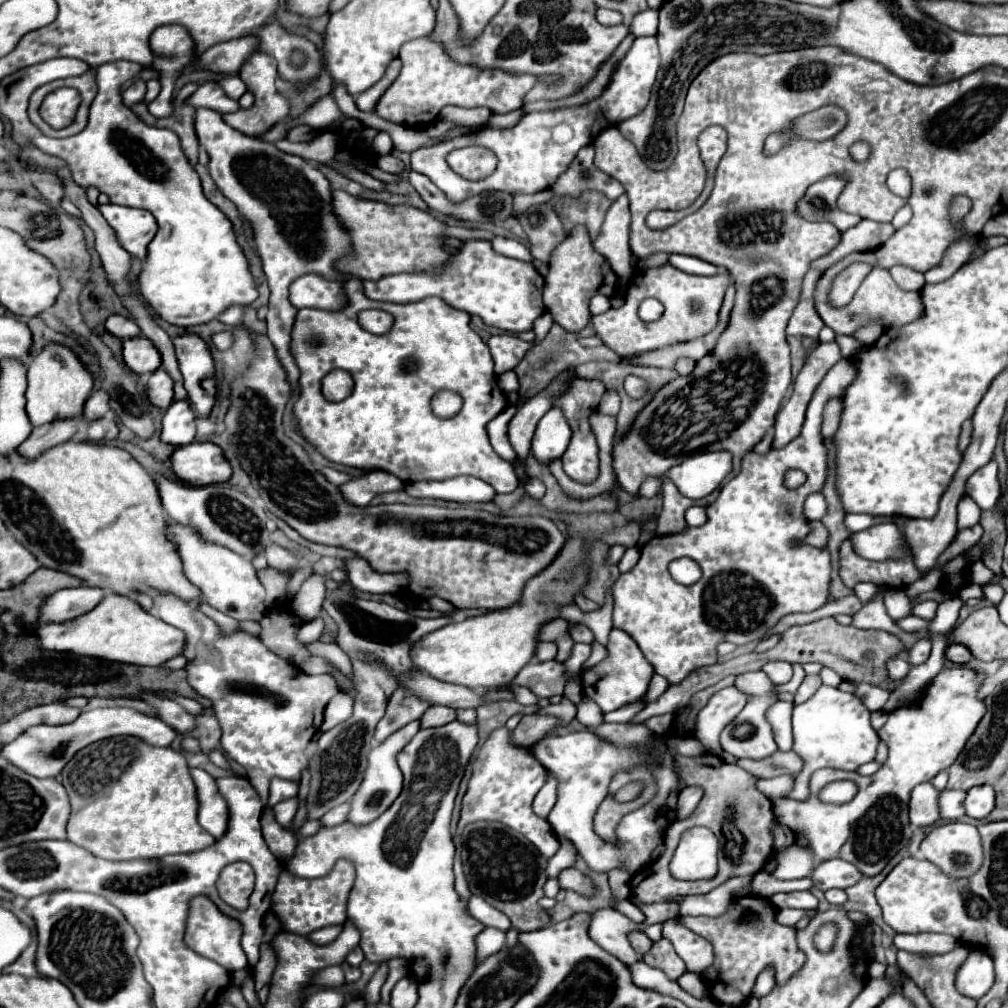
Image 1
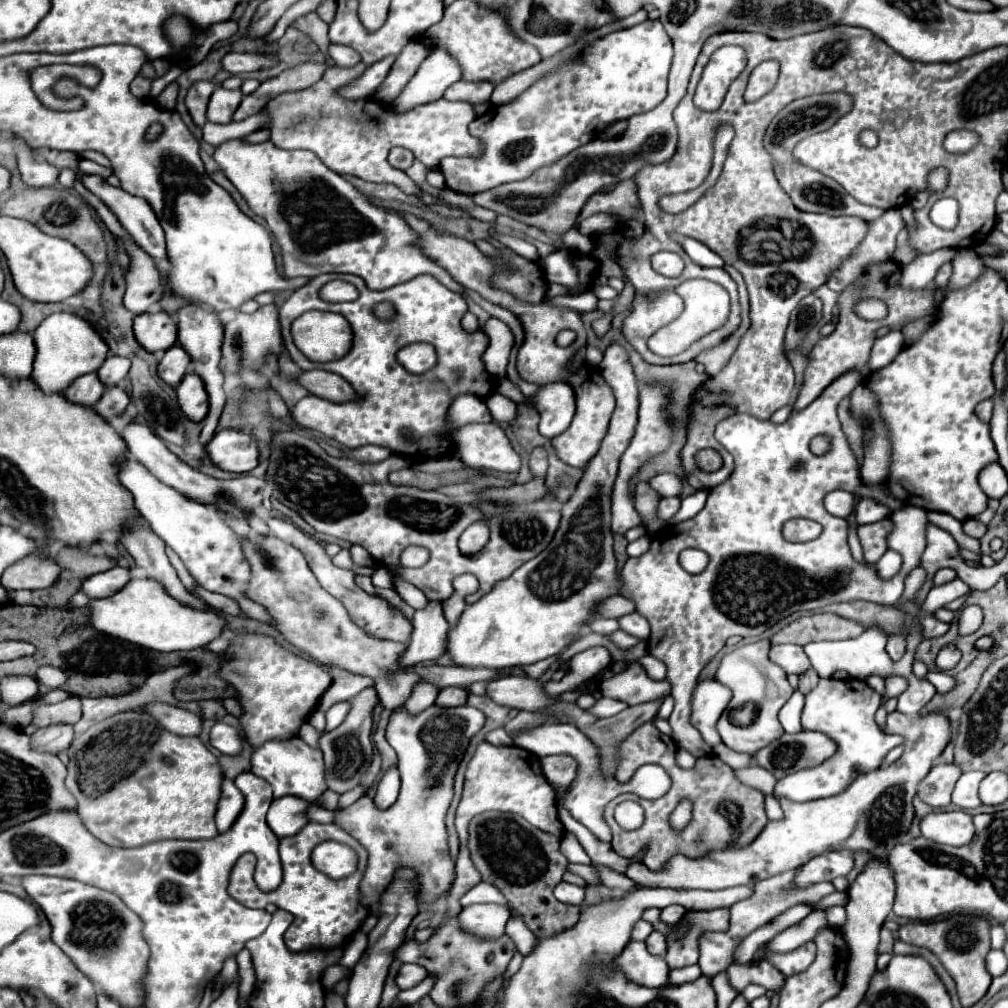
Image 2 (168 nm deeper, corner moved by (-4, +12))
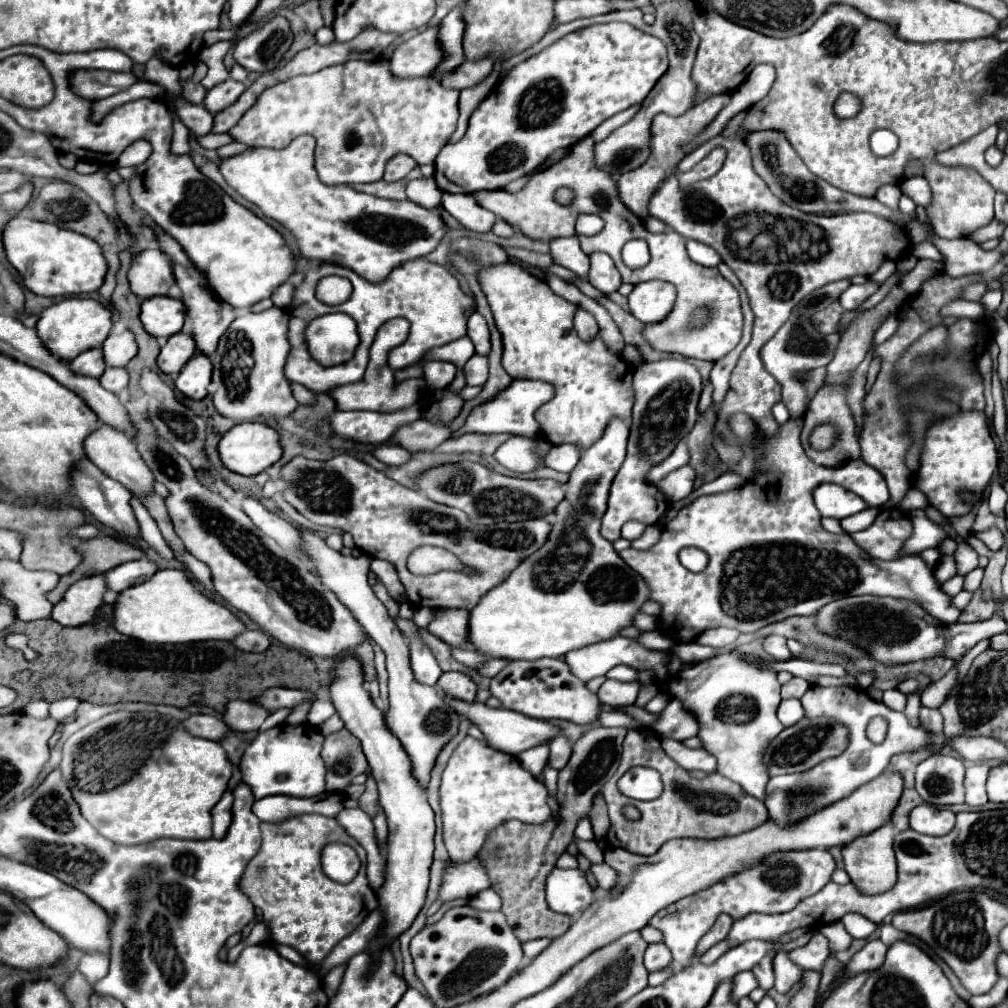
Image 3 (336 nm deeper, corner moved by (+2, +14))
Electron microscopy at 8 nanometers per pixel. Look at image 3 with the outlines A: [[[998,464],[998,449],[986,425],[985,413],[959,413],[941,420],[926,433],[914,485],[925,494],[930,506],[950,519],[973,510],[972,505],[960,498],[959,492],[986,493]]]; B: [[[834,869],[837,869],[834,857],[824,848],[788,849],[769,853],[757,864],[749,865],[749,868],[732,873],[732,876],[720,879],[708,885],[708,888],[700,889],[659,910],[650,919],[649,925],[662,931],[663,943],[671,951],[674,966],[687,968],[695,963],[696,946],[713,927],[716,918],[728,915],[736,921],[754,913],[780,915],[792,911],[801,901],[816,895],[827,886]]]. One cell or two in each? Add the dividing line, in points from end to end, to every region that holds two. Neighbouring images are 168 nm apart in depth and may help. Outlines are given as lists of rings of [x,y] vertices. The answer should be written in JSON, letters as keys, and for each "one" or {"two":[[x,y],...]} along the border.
{"A":"one","B":"one"}

